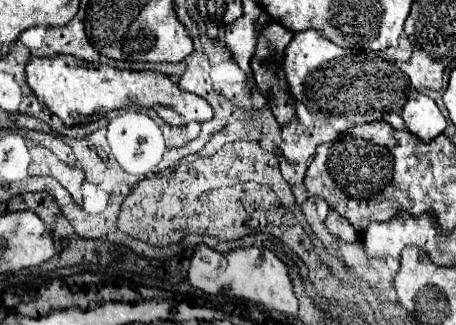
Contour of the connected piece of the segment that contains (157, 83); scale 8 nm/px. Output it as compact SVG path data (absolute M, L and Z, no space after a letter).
M53 55L35 57L27 65L27 83L33 93L45 101L45 105L67 125L77 125L87 121L91 115L103 117L113 109L137 103L141 107L155 109L157 115L169 125L187 125L191 121L209 121L213 117L211 105L189 91L179 89L167 75L157 71L131 71L115 69L109 65L91 67L83 59L73 55Z

